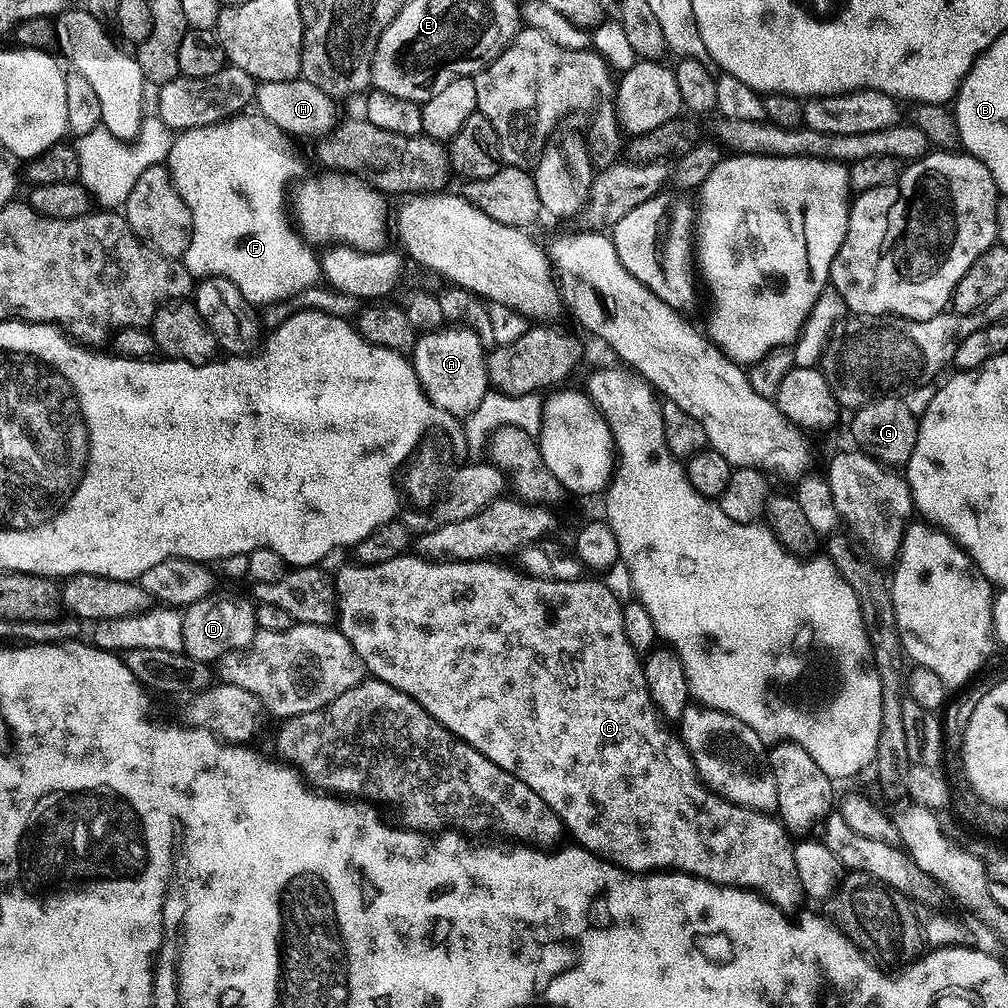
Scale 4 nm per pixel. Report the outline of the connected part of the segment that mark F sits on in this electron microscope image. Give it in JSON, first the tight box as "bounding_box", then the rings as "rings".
{"bounding_box":[166,114,322,306],"rings":[[[241,114],[179,133],[170,146],[166,167],[172,185],[192,215],[192,241],[182,257],[184,267],[196,278],[226,278],[238,286],[242,298],[246,298],[249,304],[267,306],[315,285],[322,273],[317,255],[307,248],[305,237],[290,219],[288,179],[295,174],[296,164],[288,153],[280,149],[286,141],[286,133],[265,116],[248,115]]]}

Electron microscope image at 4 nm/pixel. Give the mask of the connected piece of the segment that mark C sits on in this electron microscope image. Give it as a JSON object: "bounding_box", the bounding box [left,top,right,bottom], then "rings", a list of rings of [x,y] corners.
{"bounding_box":[334,554,802,910],"rings":[[[405,554],[398,558],[390,558],[390,562],[378,562],[377,564],[361,564],[353,562],[345,568],[340,568],[334,572],[334,624],[339,628],[341,634],[346,638],[346,642],[350,642],[354,646],[354,650],[358,654],[358,658],[363,662],[365,669],[375,679],[386,682],[390,686],[394,686],[394,690],[398,690],[402,694],[406,694],[410,698],[414,698],[418,702],[418,706],[422,706],[422,710],[426,714],[432,716],[436,723],[442,725],[447,732],[452,733],[457,740],[464,740],[474,750],[478,750],[490,762],[494,762],[494,766],[498,766],[502,770],[506,770],[516,780],[521,780],[523,784],[528,786],[534,794],[538,794],[538,798],[542,800],[560,820],[563,831],[573,836],[575,843],[582,848],[588,848],[591,852],[603,856],[607,860],[625,868],[628,872],[643,874],[646,872],[658,872],[661,870],[671,870],[673,872],[685,872],[691,876],[697,876],[703,880],[709,880],[715,884],[725,884],[731,888],[746,888],[749,892],[759,892],[761,896],[767,898],[771,904],[776,904],[779,908],[792,910],[799,900],[802,900],[800,891],[800,883],[796,877],[794,870],[794,856],[792,849],[794,847],[793,837],[787,828],[780,823],[775,815],[766,812],[755,812],[752,808],[747,808],[741,804],[730,802],[726,798],[722,798],[718,793],[709,790],[704,781],[701,780],[694,762],[690,758],[688,748],[684,745],[684,741],[680,739],[675,731],[672,732],[667,723],[662,719],[659,712],[656,711],[654,702],[650,698],[650,690],[646,686],[646,678],[644,677],[644,666],[641,657],[634,650],[634,646],[630,646],[630,638],[626,638],[626,630],[622,630],[622,600],[619,600],[606,585],[600,580],[588,580],[589,578],[581,578],[571,580],[570,582],[558,582],[557,580],[543,580],[542,578],[534,578],[529,576],[523,570],[515,572],[512,568],[507,568],[507,563],[491,560],[429,560],[419,554]]]}

